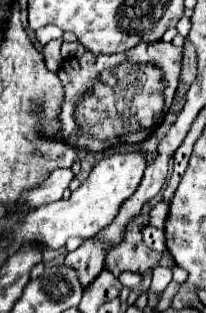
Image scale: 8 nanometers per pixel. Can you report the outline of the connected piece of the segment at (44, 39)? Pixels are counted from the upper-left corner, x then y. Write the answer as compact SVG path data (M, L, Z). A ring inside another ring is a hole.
M47 25L47 27L43 27L43 29L37 29L37 31L35 31L35 37L37 37L37 41L39 41L41 45L47 45L49 41L59 39L61 35L63 35L63 31L61 31L61 29L57 29L55 25Z

